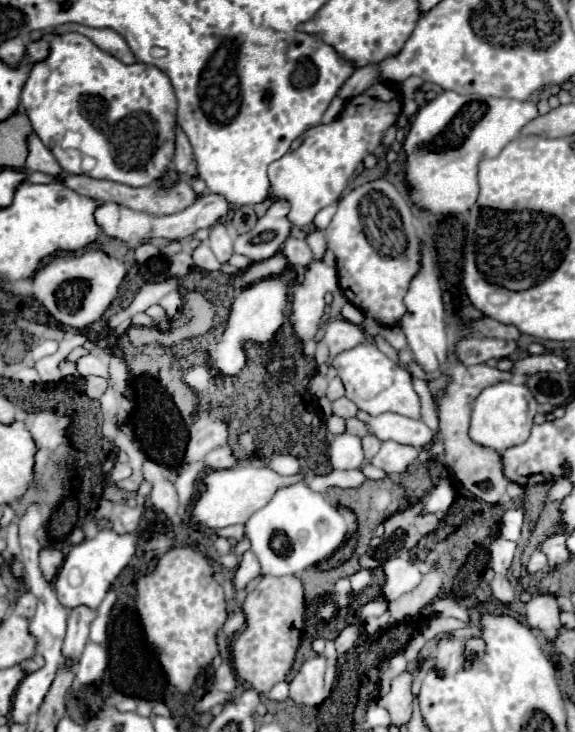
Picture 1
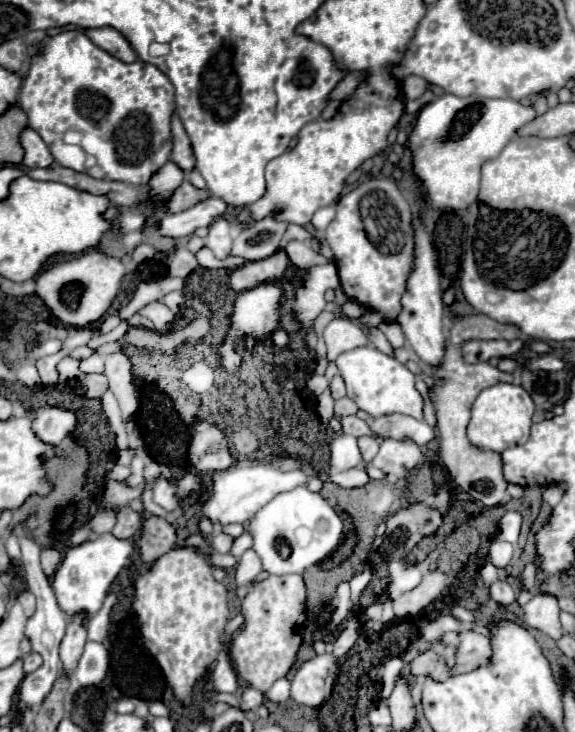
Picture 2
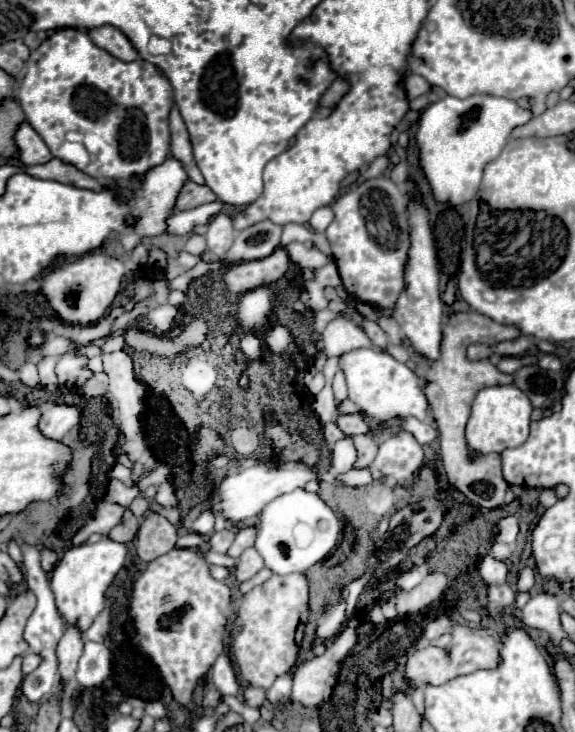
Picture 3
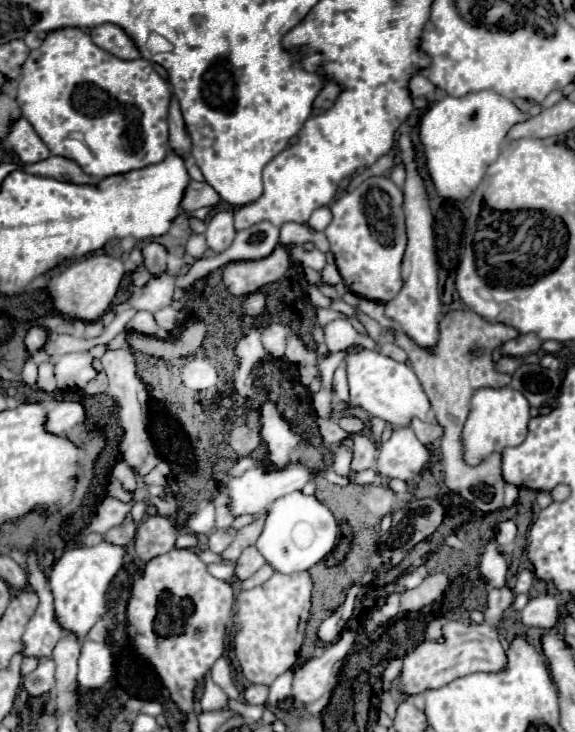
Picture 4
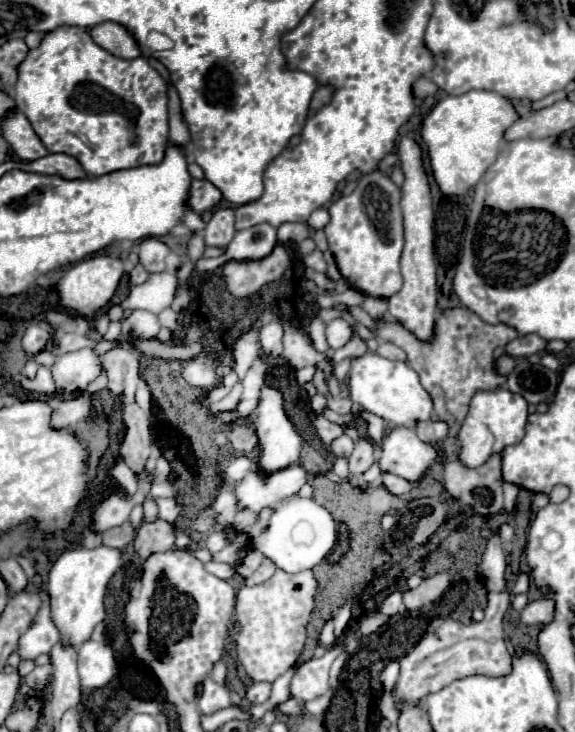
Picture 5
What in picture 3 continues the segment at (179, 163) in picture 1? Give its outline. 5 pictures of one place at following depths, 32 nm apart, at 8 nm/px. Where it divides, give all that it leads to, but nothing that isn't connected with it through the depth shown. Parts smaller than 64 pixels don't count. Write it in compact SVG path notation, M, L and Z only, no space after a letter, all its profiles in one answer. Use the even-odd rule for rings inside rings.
M176 104L170 110L170 148L172 148L172 156L180 160L182 164L188 164L192 160L192 146L190 146L188 130L184 126L184 120Z

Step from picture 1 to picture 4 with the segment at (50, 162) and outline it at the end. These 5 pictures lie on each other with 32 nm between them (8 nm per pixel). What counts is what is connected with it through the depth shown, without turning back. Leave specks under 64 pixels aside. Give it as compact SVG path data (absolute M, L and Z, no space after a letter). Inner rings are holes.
M24 116L10 124L6 140L10 142L10 148L18 154L18 158L24 164L34 164L50 156L46 144L40 140L40 136L34 132L34 128L28 124Z

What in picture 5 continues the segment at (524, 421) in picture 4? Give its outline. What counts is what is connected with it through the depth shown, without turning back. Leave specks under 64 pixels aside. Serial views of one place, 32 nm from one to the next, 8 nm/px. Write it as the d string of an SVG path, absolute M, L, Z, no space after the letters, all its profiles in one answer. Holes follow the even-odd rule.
M508 388L478 392L470 402L470 412L464 418L458 432L458 460L466 468L478 468L492 454L500 454L506 446L518 444L524 438L526 418L528 404L520 394L514 394Z

